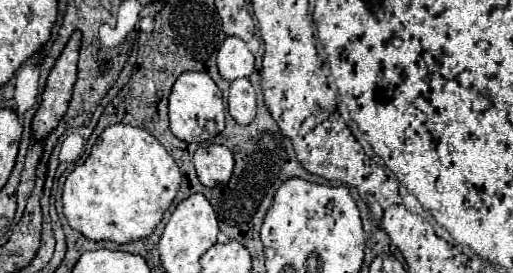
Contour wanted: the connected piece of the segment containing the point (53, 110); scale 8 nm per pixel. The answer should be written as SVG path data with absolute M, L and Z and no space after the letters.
M76 30L60 58L56 60L42 94L40 108L32 120L32 142L46 140L48 134L58 126L60 118L66 114L70 104L70 94L78 72L78 52L80 52L82 32Z

